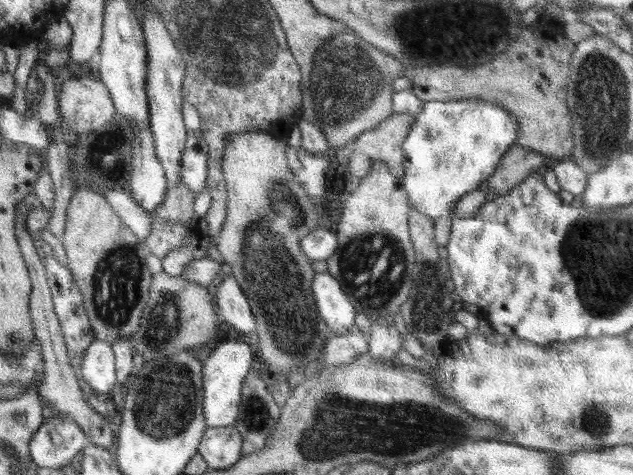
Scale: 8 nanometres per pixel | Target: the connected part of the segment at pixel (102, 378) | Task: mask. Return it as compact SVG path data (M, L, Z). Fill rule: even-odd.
M94 339L83 357L81 375L93 392L105 394L116 384L114 351L107 341Z

